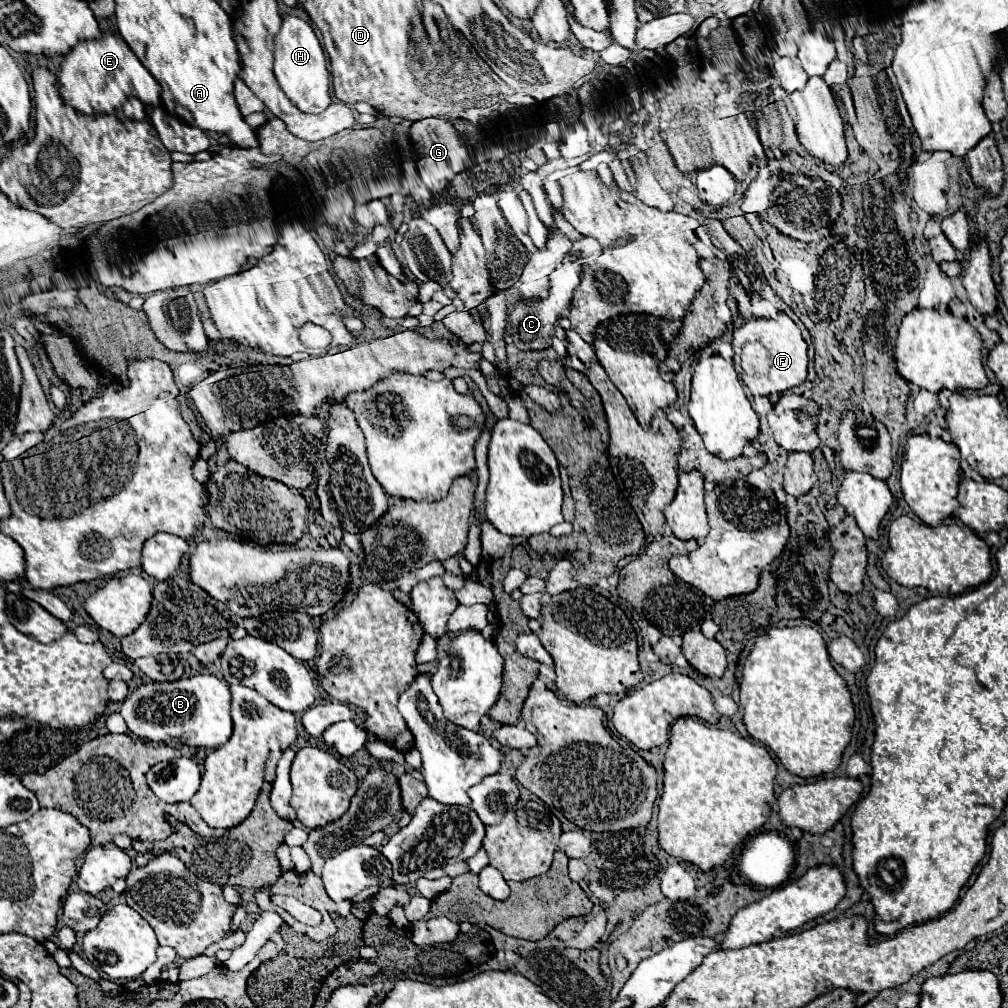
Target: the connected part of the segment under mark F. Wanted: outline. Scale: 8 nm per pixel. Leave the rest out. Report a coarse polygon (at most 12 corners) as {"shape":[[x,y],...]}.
{"shape":[[780,312],[732,336],[752,396],[806,380],[808,344]]}

